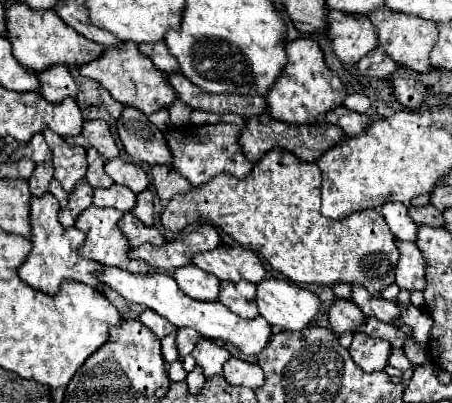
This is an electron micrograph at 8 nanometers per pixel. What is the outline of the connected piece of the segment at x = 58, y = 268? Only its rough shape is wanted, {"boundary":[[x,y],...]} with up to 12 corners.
{"boundary":[[50,192],[30,200],[32,250],[18,276],[56,294],[62,280],[104,286],[78,254],[86,236],[58,222]]}

